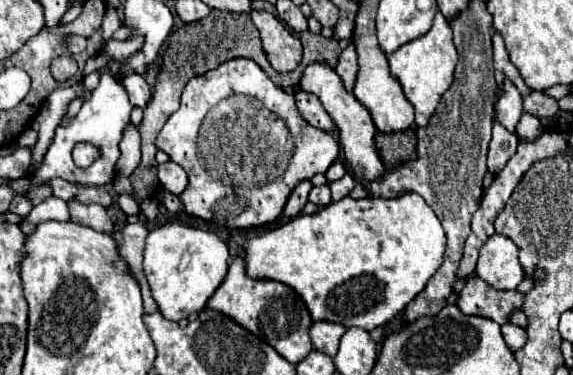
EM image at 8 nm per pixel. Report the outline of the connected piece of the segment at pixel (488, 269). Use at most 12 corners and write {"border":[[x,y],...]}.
{"border":[[491,235],[475,271],[495,289],[523,281],[519,247]]}

